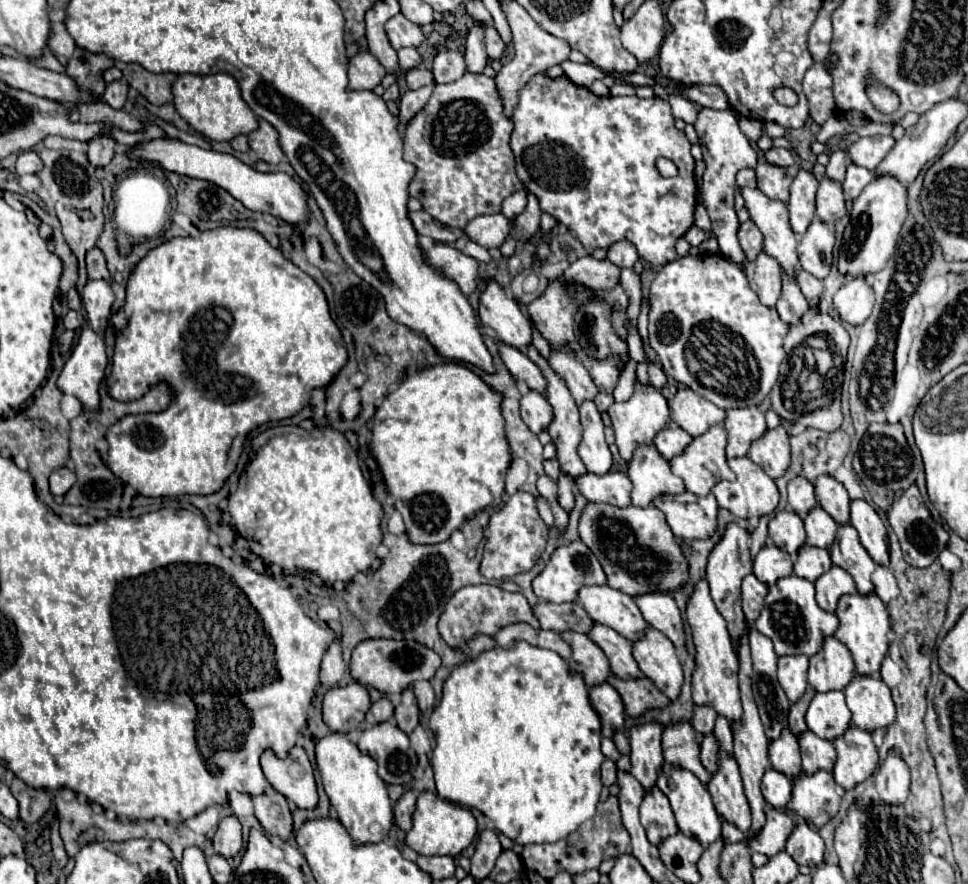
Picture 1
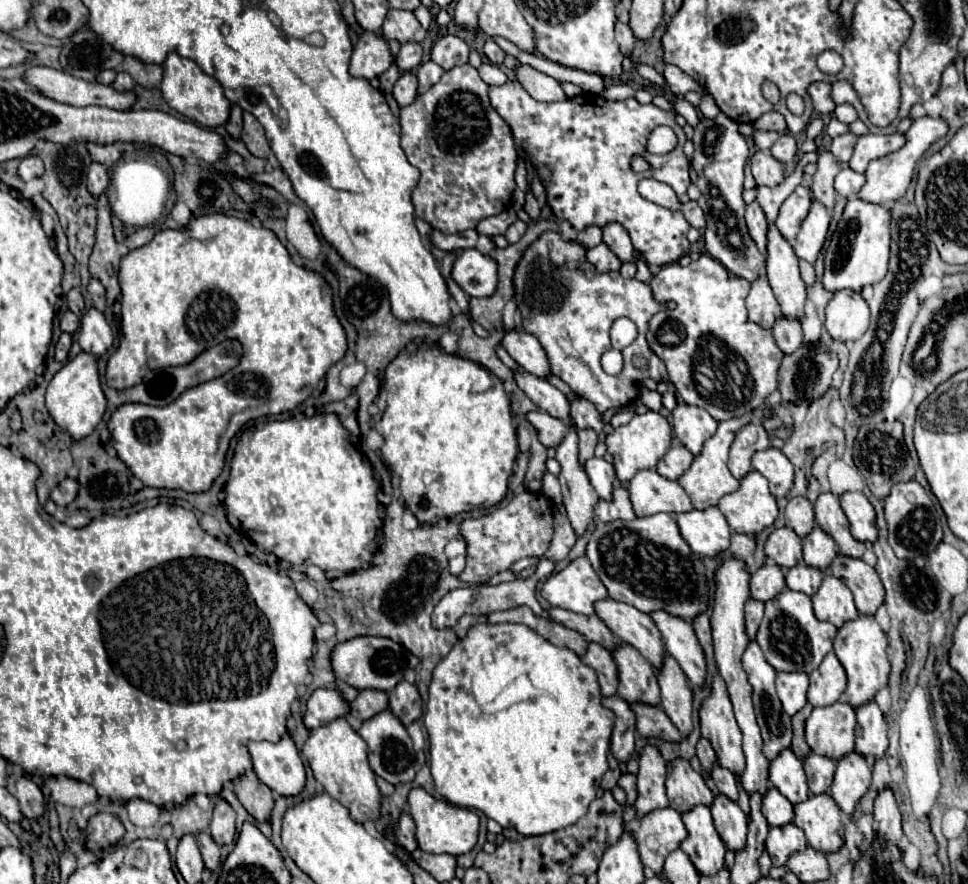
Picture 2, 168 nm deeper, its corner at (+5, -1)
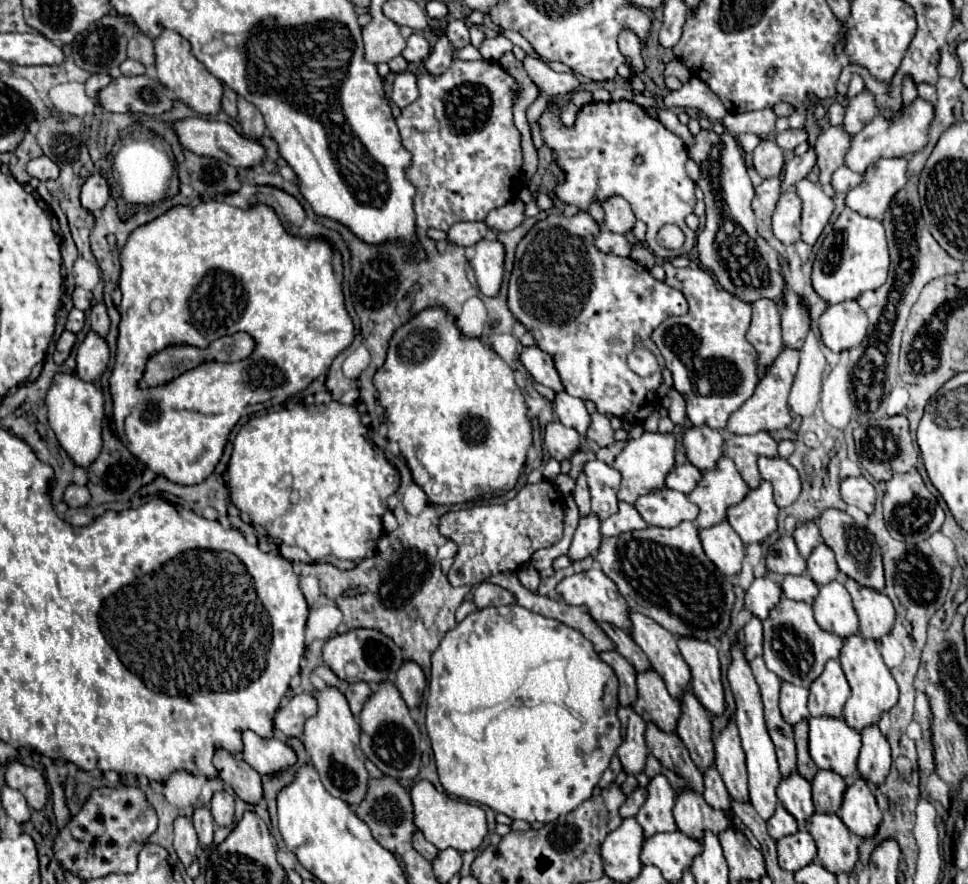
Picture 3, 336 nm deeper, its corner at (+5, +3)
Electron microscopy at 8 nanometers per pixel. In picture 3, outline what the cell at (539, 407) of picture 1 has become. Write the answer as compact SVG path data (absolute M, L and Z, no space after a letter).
M550 423L546 427L546 447L552 459L556 461L564 461L570 459L574 453L578 453L580 447L580 435L576 433L576 429L568 429L562 423Z

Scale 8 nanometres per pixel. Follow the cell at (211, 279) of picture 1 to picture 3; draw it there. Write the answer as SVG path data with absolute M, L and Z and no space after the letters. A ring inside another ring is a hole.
M210 199L210 201L202 201L196 207L190 205L174 205L170 207L164 215L136 227L126 245L120 249L120 263L122 263L122 273L120 273L120 291L122 301L118 307L121 314L120 323L118 325L118 351L116 351L114 371L110 375L110 393L114 399L114 417L118 421L118 417L124 413L124 443L128 445L128 449L132 453L136 453L136 457L146 463L148 469L152 469L156 475L162 475L174 483L180 485L196 485L202 483L216 467L216 463L220 461L224 447L228 442L228 437L233 427L243 416L248 416L254 412L261 411L272 405L283 404L288 400L290 395L300 393L302 389L306 389L318 375L326 373L330 363L334 361L334 357L346 349L352 339L354 339L354 323L352 317L346 311L344 305L344 293L342 293L342 279L336 277L334 267L332 267L332 259L334 259L334 247L330 245L330 241L326 239L308 239L308 237L296 237L290 235L276 211L268 205L250 205L248 209L240 209L234 205L224 203L222 199ZM236 331L246 331L254 337L256 341L256 349L254 353L237 363L220 363L211 362L208 365L198 365L196 369L190 369L186 373L182 373L178 377L178 383L164 383L158 387L148 387L148 389L140 389L138 381L144 375L144 367L146 361L152 353L168 347L168 345L210 345L210 341L214 341L216 337L228 335L228 333L236 333Z

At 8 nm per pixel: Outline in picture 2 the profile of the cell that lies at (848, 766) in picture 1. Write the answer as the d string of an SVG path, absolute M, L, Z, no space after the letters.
M850 751L836 761L836 773L834 783L830 787L830 795L846 815L854 813L858 799L870 787L870 779L872 769L866 763L866 757L862 757L860 753Z

